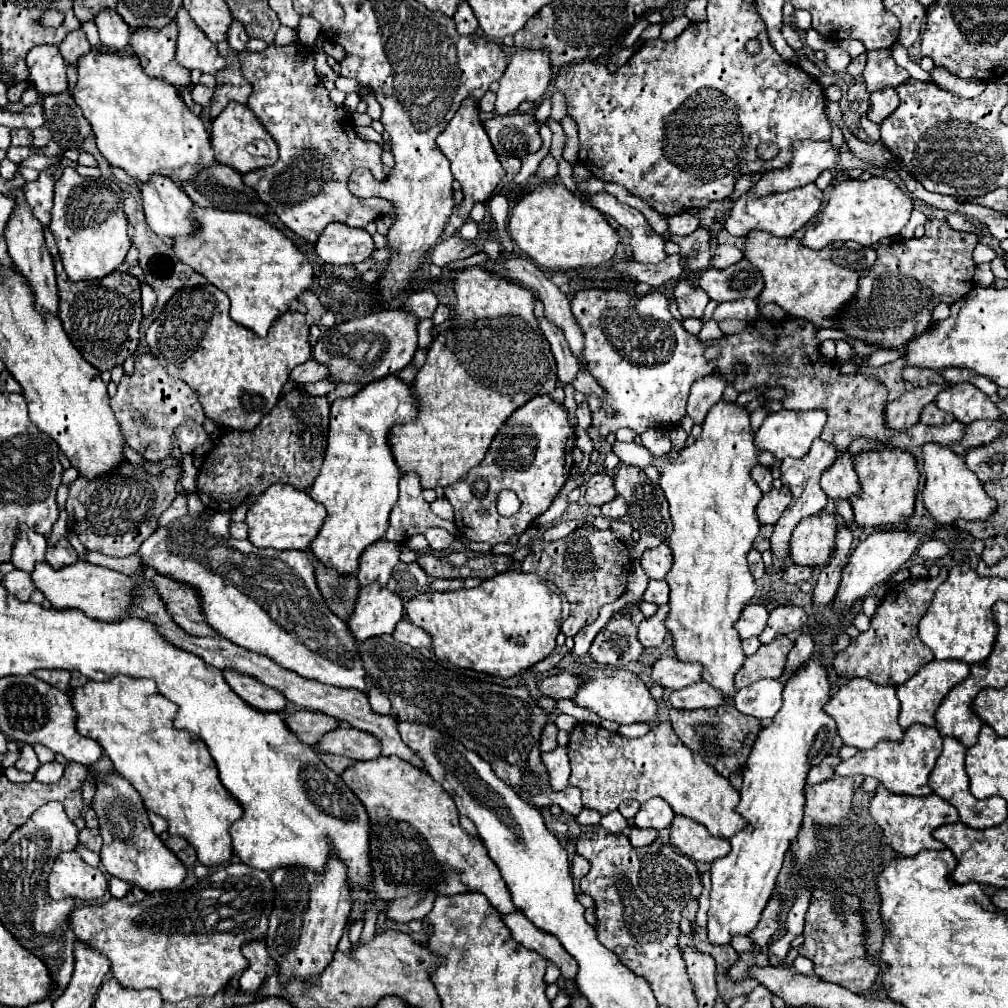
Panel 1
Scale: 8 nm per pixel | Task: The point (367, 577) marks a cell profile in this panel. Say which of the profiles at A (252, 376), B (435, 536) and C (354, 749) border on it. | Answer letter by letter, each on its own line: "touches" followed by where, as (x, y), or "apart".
A: apart
B: apart
C: apart

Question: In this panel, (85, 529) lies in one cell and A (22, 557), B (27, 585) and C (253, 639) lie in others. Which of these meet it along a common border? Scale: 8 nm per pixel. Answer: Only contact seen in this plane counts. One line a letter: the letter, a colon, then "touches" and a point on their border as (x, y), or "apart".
A: apart
B: apart
C: touches (146, 538)

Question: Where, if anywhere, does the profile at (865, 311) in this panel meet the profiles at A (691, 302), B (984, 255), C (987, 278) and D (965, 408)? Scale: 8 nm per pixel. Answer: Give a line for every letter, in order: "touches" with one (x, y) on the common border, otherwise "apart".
A: apart
B: touches (972, 254)
C: touches (973, 275)
D: apart

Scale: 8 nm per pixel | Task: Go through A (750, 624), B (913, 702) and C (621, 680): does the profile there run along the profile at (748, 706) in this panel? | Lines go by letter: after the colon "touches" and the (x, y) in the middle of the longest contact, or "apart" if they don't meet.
A: apart
B: apart
C: apart

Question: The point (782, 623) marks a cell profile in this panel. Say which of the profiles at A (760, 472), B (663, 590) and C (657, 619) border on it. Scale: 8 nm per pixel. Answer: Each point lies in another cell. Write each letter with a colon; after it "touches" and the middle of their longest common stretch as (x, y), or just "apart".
A: apart
B: apart
C: apart

